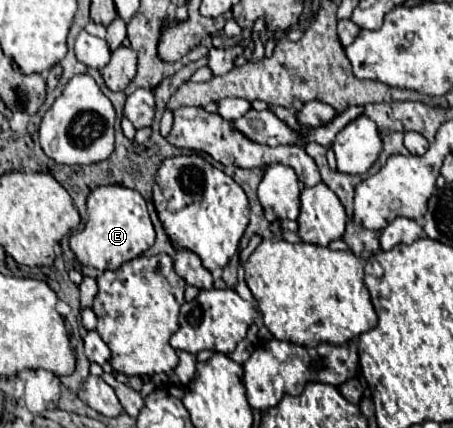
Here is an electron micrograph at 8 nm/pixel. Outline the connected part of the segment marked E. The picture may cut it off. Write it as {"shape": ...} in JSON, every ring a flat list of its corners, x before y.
{"shape":[[123,185,97,187,87,197,87,213,89,219,83,231,71,235,69,239,71,251,85,267,95,267,99,271,119,269,123,263,147,251,155,241,155,229,147,213,147,203,135,189,127,189]]}

